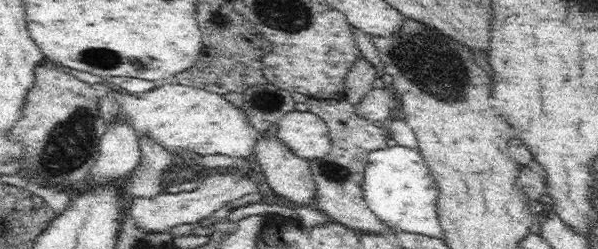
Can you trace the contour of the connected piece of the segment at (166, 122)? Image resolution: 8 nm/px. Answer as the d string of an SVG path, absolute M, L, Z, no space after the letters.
M177 80L153 88L143 97L124 92L104 94L101 110L105 121L117 110L127 112L134 127L140 132L139 135L153 134L169 151L183 146L203 155L223 154L233 159L247 159L256 152L257 143L263 134L252 125L245 107L237 107L222 93L183 85Z

